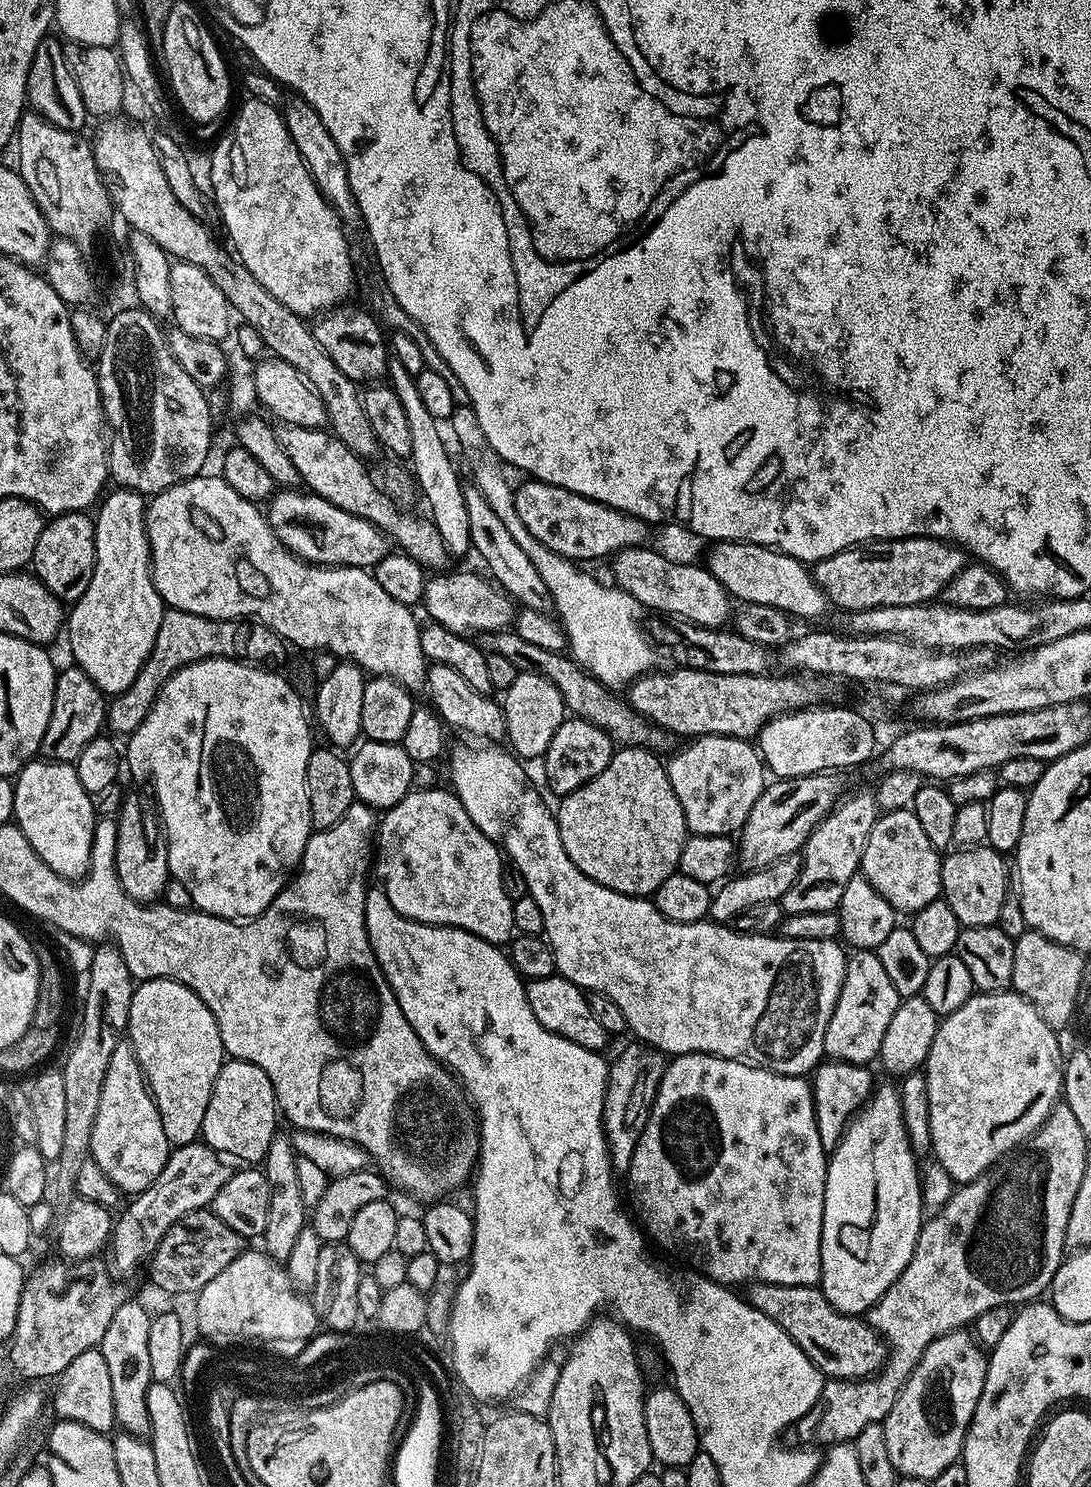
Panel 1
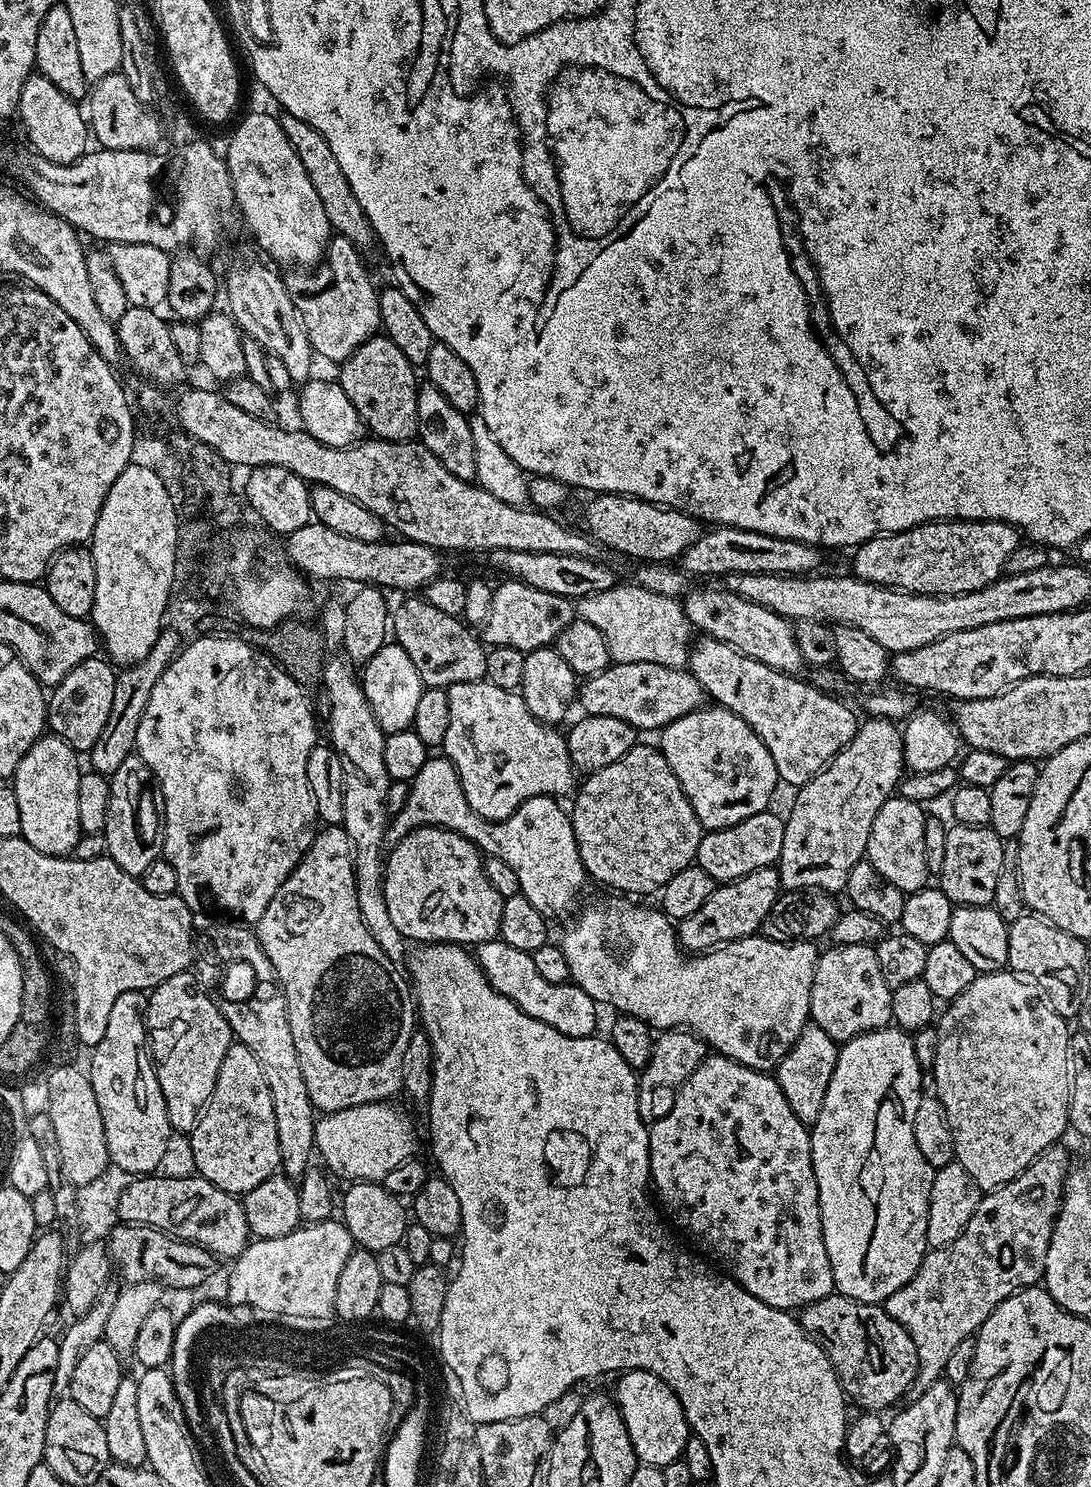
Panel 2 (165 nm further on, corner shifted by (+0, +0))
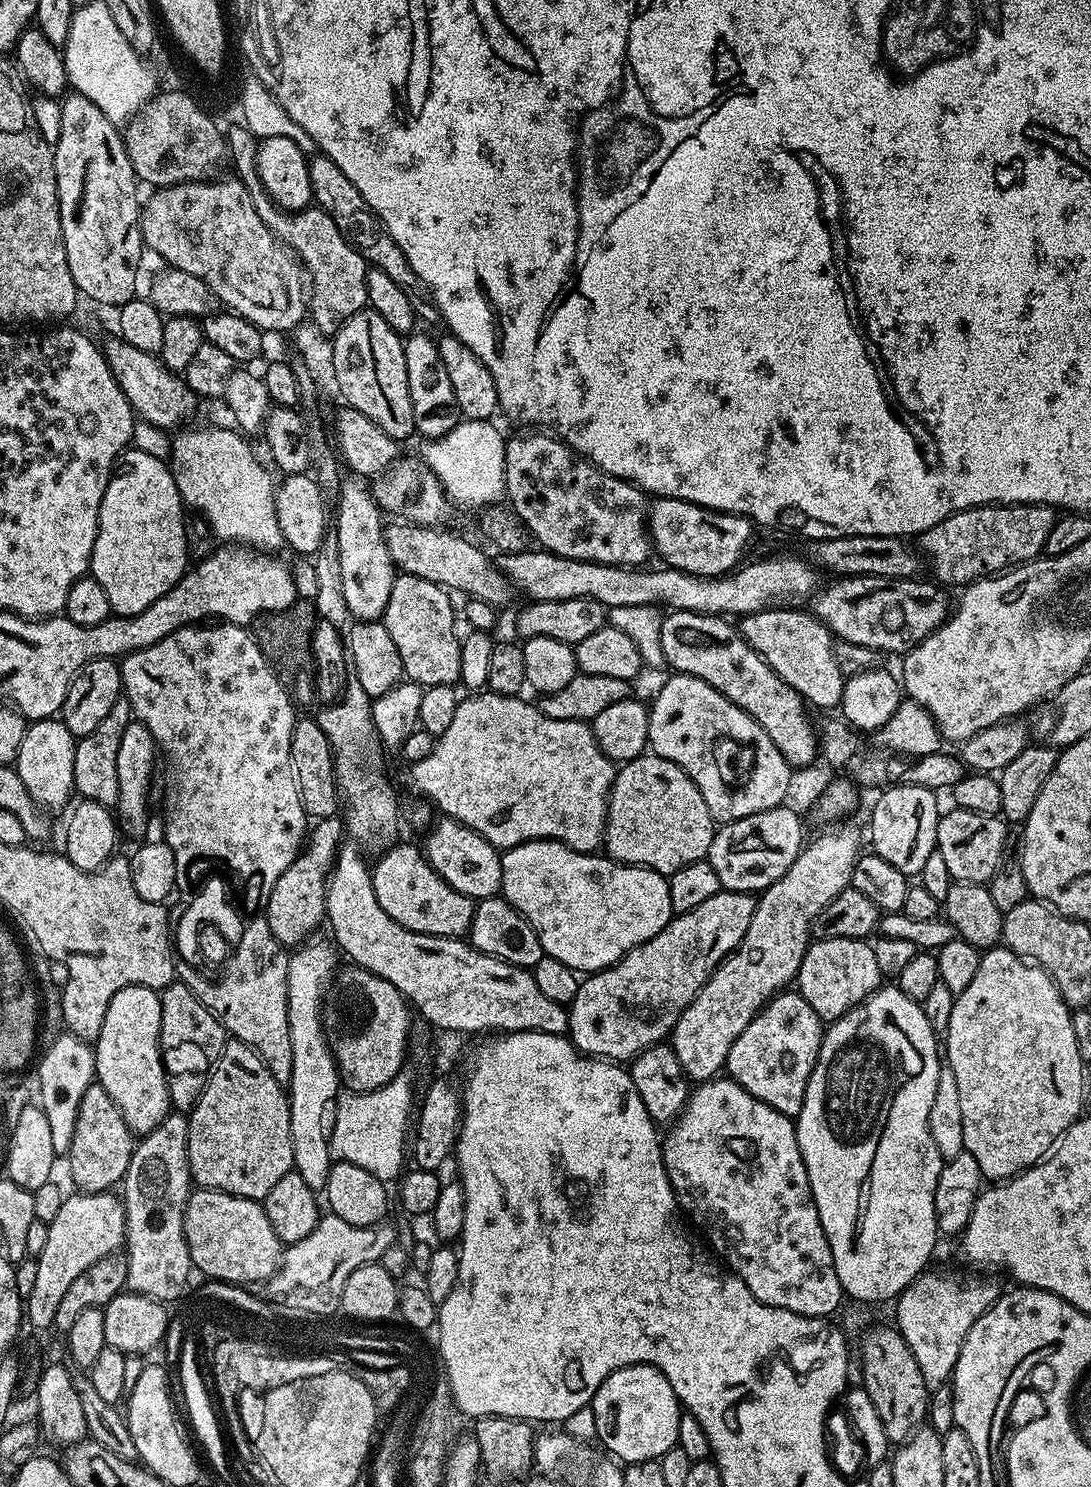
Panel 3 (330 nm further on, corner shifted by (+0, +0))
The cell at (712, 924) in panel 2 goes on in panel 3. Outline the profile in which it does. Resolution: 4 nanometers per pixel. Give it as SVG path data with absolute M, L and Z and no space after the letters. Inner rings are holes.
M722 890L714 898L706 898L702 906L673 915L656 937L629 950L616 964L585 975L568 1008L567 1035L577 1052L630 1062L638 1053L661 1043L712 971L742 942L756 902L755 895Z

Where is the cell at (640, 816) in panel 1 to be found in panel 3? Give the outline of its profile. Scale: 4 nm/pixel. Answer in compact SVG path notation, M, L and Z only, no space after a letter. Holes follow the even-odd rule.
M645 754L621 763L616 769L612 793L608 795L608 821L602 848L620 864L649 868L669 877L682 870L682 866L690 866L690 862L707 857L717 827L717 821L712 819L706 806L706 798L702 798L691 778L674 762L655 754Z

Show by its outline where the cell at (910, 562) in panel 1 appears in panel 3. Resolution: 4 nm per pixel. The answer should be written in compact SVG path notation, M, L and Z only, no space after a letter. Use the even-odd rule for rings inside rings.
M989 504L983 508L967 508L950 514L942 522L930 526L930 530L921 532L918 548L926 557L927 563L928 560L932 563L932 572L941 585L967 586L983 577L994 576L1015 568L1018 564L1027 564L1028 561L1037 559L1043 553L1046 537L1050 535L1050 530L1054 530L1057 518L1057 509L1050 504Z

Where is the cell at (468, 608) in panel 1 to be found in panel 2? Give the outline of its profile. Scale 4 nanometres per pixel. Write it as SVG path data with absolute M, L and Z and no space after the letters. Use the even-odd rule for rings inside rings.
M505 579L505 584L496 584L489 604L489 613L486 614L482 625L482 640L485 645L497 648L498 646L514 646L519 652L529 653L536 648L547 648L555 645L558 634L570 626L574 619L574 604L567 596L546 594L546 590L538 590L534 586L524 584L521 580Z

